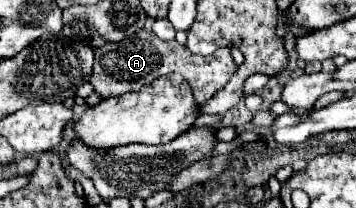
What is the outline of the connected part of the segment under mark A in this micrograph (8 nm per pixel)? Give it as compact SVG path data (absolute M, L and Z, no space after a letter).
M143 29L137 35L123 39L121 43L107 43L95 49L95 65L89 83L105 99L105 97L119 97L129 91L139 91L143 85L149 85L157 77L169 73L181 73L193 87L193 95L197 103L203 105L221 87L227 85L227 81L233 77L235 71L237 65L229 49L217 49L213 55L201 57L201 55L193 55L187 47L179 45L177 41L161 41L159 37L155 37L151 29Z

